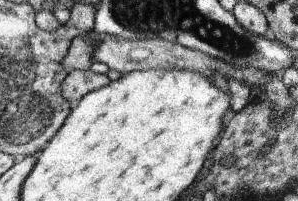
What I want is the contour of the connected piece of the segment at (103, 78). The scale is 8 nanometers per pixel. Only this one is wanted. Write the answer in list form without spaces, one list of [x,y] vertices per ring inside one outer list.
[[[75,69],[65,77],[62,82],[62,95],[72,105],[79,102],[86,94],[89,94],[95,89],[103,88],[110,83],[107,75],[95,73],[91,69],[86,71]]]

